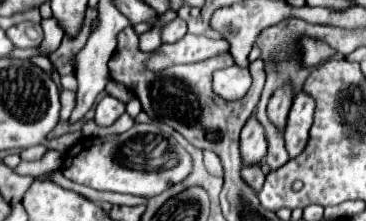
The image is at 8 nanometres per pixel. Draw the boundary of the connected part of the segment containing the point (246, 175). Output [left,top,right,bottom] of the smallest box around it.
[241,163,265,191]

